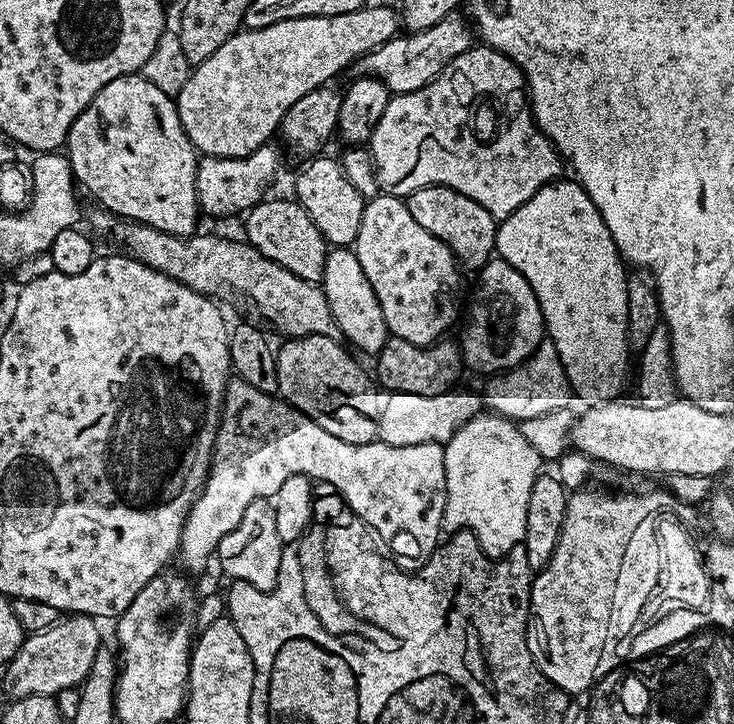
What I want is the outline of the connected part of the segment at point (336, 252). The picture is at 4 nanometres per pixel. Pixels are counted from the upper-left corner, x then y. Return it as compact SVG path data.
M336 246L329 251L322 287L326 294L326 302L330 302L330 314L334 314L334 322L340 327L340 336L357 353L380 352L390 335L386 318L382 318L382 306L378 306L378 294L374 294L374 286L370 286L370 278L366 278L362 262L358 262L351 247Z

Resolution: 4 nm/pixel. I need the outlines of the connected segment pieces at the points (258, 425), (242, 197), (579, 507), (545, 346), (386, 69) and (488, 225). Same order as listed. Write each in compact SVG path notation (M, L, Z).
M239 378L229 379L226 390L224 391L224 406L220 409L220 425L216 431L216 441L212 447L212 464L208 467L208 476L205 478L202 487L199 489L196 501L192 504L192 508L188 511L188 517L184 523L184 529L180 535L180 546L178 549L179 567L185 573L200 572L211 561L216 554L217 546L222 542L222 538L226 538L226 534L230 534L230 530L234 530L234 526L238 526L238 522L242 522L242 514L246 514L246 506L250 506L250 502L255 500L266 500L275 497L276 492L282 486L282 482L286 482L286 478L294 478L295 476L307 476L313 482L321 480L324 484L329 484L331 491L335 495L344 499L350 511L358 518L362 518L362 522L367 524L369 529L377 537L380 536L388 543L387 551L393 557L401 556L404 560L416 560L427 558L436 551L441 543L442 525L444 522L444 507L446 506L446 458L444 457L443 444L423 444L422 446L390 446L373 442L371 444L351 444L350 442L342 442L342 438L334 438L334 434L330 434L327 430L322 430L322 426L318 426L318 422L314 422L306 414L302 414L293 404L287 404L279 395L263 392L262 390L254 390L254 386L242 382Z
M275 143L263 144L249 156L222 158L201 155L196 161L196 202L201 213L208 216L236 216L265 199L268 187L280 168L280 152Z
M576 490L568 497L566 518L562 522L562 534L554 554L545 568L539 569L532 577L531 615L544 627L544 636L548 639L548 653L539 661L545 678L556 688L576 698L579 692L587 693L592 685L592 668L596 668L596 656L600 656L600 644L604 641L608 614L612 598L616 571L620 567L621 553L632 536L633 528L656 504L672 504L676 497L667 490L661 492L588 492Z
M545 338L530 354L530 358L517 368L510 368L491 377L492 380L482 388L482 396L493 413L505 416L507 420L519 422L538 418L542 414L550 414L550 410L569 407L574 393L568 379L566 370L562 366L562 358L558 358L558 350L552 345L551 339Z
M455 11L442 22L421 32L397 34L393 40L387 40L382 46L357 58L351 64L351 75L353 77L373 76L376 80L381 80L392 94L422 90L422 86L426 86L438 74L442 74L442 70L450 66L450 62L458 58L458 54L474 47L473 25L460 15L459 11Z
M431 184L411 192L406 203L410 214L414 214L414 222L430 230L434 238L438 238L456 255L456 263L461 269L479 270L493 259L498 235L498 221L486 210L486 206L478 206L474 198L466 198L453 188L444 188L441 184Z

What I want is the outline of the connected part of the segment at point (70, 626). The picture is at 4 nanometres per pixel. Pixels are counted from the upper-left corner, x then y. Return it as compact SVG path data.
M64 614L49 628L25 635L18 654L3 669L4 688L9 697L21 700L27 696L56 696L60 690L83 684L90 666L94 666L94 654L102 646L100 628L95 619L83 614Z

